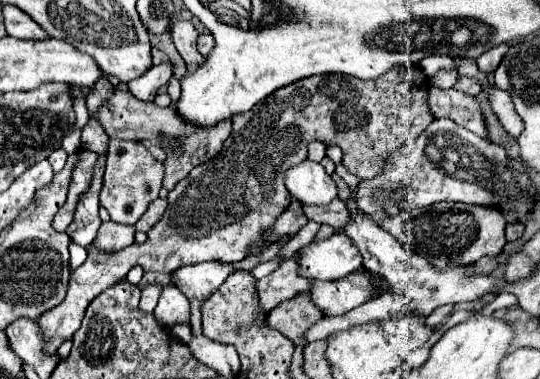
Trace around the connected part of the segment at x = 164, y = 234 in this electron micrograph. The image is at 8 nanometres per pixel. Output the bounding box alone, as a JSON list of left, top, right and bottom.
[38,64,434,352]

